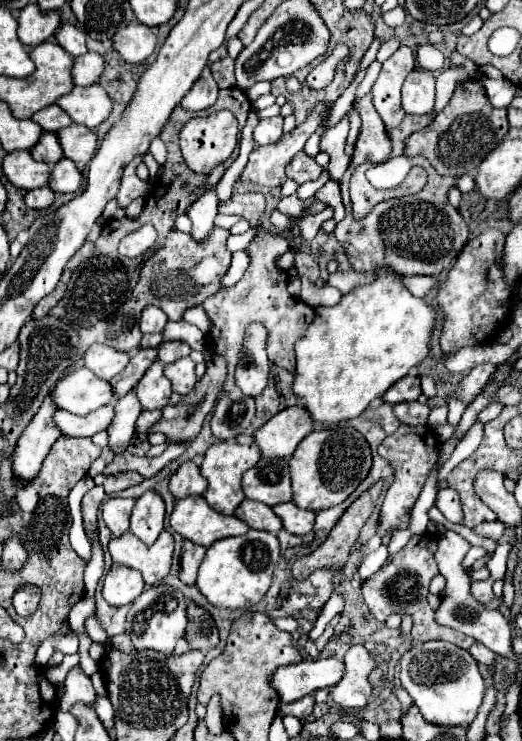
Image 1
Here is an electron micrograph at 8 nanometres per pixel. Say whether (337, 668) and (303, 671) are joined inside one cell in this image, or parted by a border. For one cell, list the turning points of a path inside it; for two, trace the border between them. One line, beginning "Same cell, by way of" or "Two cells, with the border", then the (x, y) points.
Same cell, by way of (320, 670)

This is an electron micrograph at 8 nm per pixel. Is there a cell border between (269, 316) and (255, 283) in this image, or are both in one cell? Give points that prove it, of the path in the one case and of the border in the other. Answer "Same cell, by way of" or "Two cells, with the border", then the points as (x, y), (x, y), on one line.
Same cell, by way of (263, 298)

